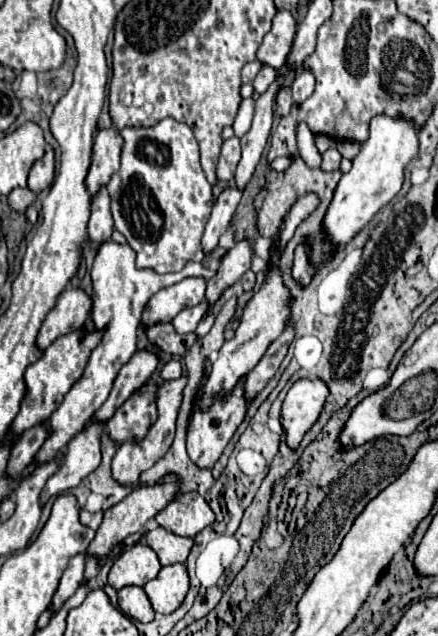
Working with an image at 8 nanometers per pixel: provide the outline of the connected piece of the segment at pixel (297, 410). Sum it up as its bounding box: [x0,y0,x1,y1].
[281,380,329,450]

